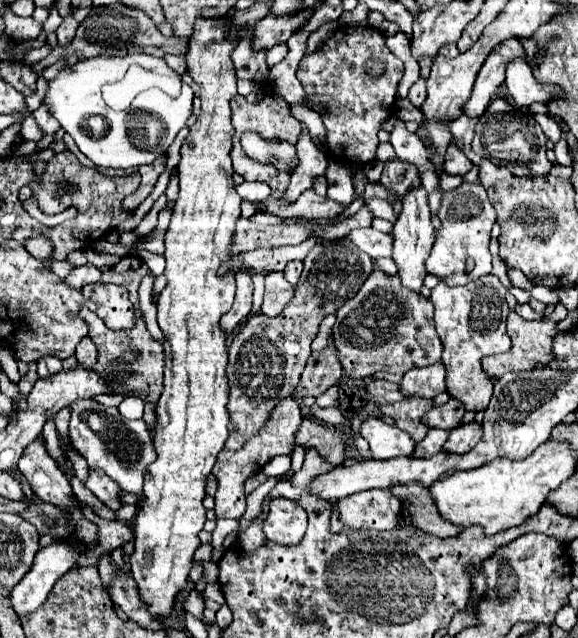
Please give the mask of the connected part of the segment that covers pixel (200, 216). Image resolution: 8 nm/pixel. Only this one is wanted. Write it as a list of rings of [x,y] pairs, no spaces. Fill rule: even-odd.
[[[200,16],[194,26],[194,34],[188,42],[186,62],[188,72],[194,82],[200,86],[202,110],[194,126],[190,126],[190,134],[186,136],[180,148],[180,194],[174,204],[172,222],[168,226],[164,244],[166,244],[166,270],[164,276],[168,280],[166,288],[158,296],[158,324],[164,332],[164,392],[156,404],[158,412],[158,428],[154,432],[154,444],[158,450],[158,458],[150,464],[150,474],[144,482],[146,500],[140,502],[140,512],[134,520],[136,548],[130,558],[130,574],[138,584],[142,600],[150,606],[150,612],[158,618],[166,618],[174,606],[174,596],[186,588],[188,572],[192,568],[192,558],[196,548],[200,546],[198,532],[206,522],[206,508],[202,506],[206,476],[212,472],[220,450],[228,438],[230,414],[226,408],[228,402],[228,380],[226,380],[226,364],[228,364],[228,346],[226,332],[220,328],[220,316],[230,310],[236,284],[234,274],[218,274],[220,266],[232,258],[230,246],[236,222],[240,218],[240,202],[242,198],[236,192],[232,180],[232,136],[234,128],[230,124],[230,100],[238,94],[236,90],[236,66],[232,62],[232,50],[238,46],[240,38],[232,36],[230,30],[236,28],[228,24],[228,16],[206,18]]]

